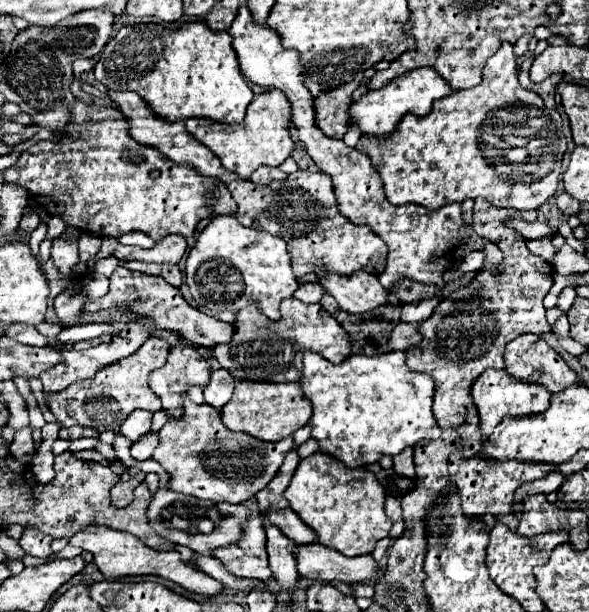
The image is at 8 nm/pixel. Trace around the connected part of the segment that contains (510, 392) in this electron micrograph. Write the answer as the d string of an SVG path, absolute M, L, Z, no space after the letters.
M486 369L478 379L476 385L472 385L472 401L476 405L478 417L480 417L480 431L482 435L490 435L492 429L502 421L502 417L526 417L526 415L538 415L548 409L550 405L550 393L546 387L536 383L524 383L510 377L504 369Z

